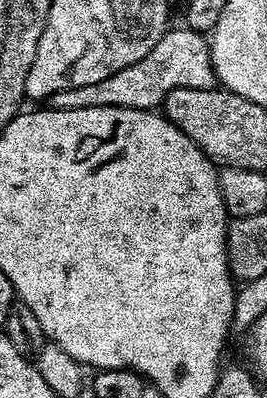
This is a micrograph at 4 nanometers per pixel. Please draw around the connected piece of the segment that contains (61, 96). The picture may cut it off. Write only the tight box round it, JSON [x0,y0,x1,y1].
[47,27,218,110]

